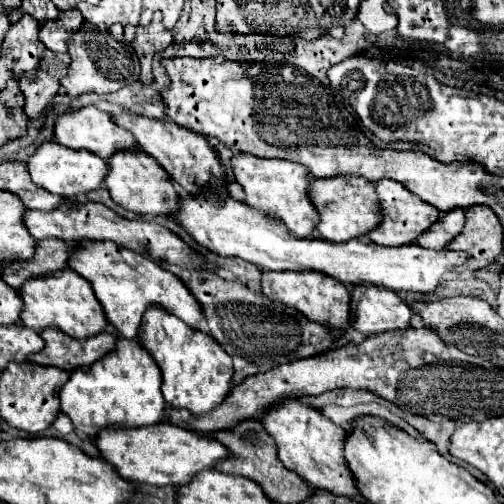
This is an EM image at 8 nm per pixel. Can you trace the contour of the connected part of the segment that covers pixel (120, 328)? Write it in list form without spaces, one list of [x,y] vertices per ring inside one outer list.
[[[102,241],[100,245],[80,245],[80,249],[72,253],[70,267],[92,283],[94,293],[104,307],[106,319],[120,337],[136,339],[142,315],[150,307],[160,307],[180,317],[194,329],[200,329],[200,321],[204,323],[204,309],[180,277],[162,269],[154,261],[144,261],[144,257],[140,257],[140,253],[132,253],[132,249],[120,249],[120,245],[112,245],[110,241]]]

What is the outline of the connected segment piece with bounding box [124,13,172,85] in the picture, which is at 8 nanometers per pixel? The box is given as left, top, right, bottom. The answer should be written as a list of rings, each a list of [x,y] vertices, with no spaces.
[[[156,13],[152,23],[146,27],[124,27],[124,39],[130,41],[132,49],[136,51],[140,65],[142,65],[142,73],[140,73],[140,81],[144,85],[150,85],[154,81],[152,75],[152,61],[154,55],[158,51],[164,51],[170,43],[172,43],[172,33],[162,25],[162,13]]]

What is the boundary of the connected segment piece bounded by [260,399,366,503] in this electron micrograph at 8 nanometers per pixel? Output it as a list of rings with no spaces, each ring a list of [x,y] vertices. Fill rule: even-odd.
[[[284,401],[276,409],[270,409],[268,415],[260,419],[268,433],[276,437],[278,443],[278,457],[286,469],[300,475],[306,483],[316,489],[330,491],[334,495],[350,497],[360,503],[366,503],[360,489],[356,487],[356,479],[348,469],[348,461],[344,457],[344,443],[348,439],[346,431],[336,427],[330,419],[326,419],[318,409],[300,403],[300,401]]]

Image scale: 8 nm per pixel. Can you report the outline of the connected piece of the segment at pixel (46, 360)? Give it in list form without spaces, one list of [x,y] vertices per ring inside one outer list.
[[[44,329],[40,337],[46,341],[46,347],[44,351],[28,357],[28,361],[40,365],[54,365],[68,373],[84,365],[84,347],[80,341],[60,333],[58,329]]]

